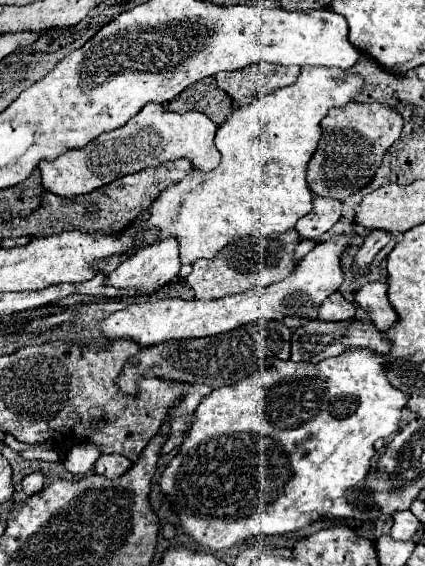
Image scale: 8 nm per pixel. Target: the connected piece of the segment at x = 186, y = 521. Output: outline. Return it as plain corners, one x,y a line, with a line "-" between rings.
352,348
352,350
346,350
346,354
338,358
326,358
318,364
292,362
292,360
274,362
274,366
270,366
262,374
248,376
244,380
238,380
232,386
222,386
214,390
212,394
208,394
196,408
196,422
192,424
188,438
182,442
178,456
168,464
168,468
164,470
160,478
160,488
172,502
176,514
180,516
182,530
190,534
196,544
202,544
210,550
224,550
238,542
244,542
250,536
272,536
272,534
286,534
286,532
300,530
312,524
312,520
324,516
338,496
342,496
348,488
356,486
370,472
370,462
374,458
374,442
378,438
386,438
398,432
398,422
408,402
408,396
396,390
394,386
390,386
382,366
384,366
382,356
372,356
370,350
364,350
364,348
362,350

